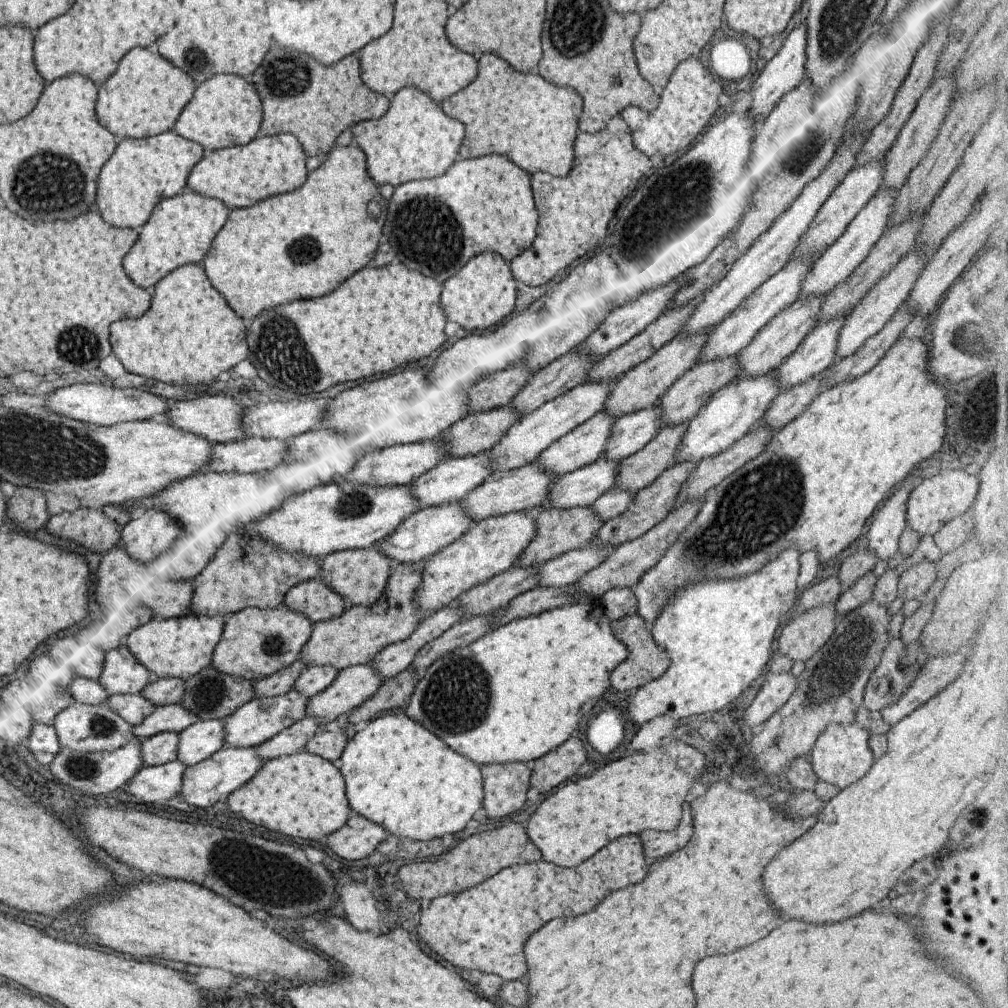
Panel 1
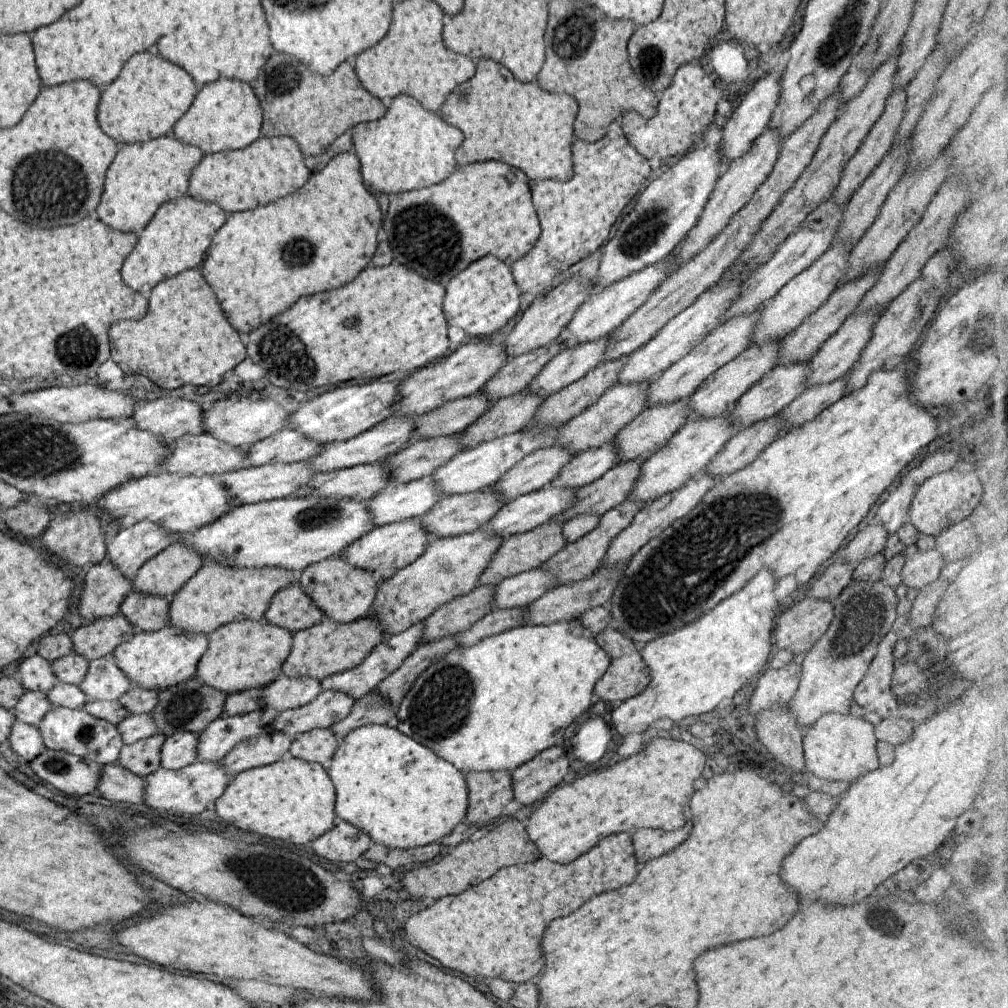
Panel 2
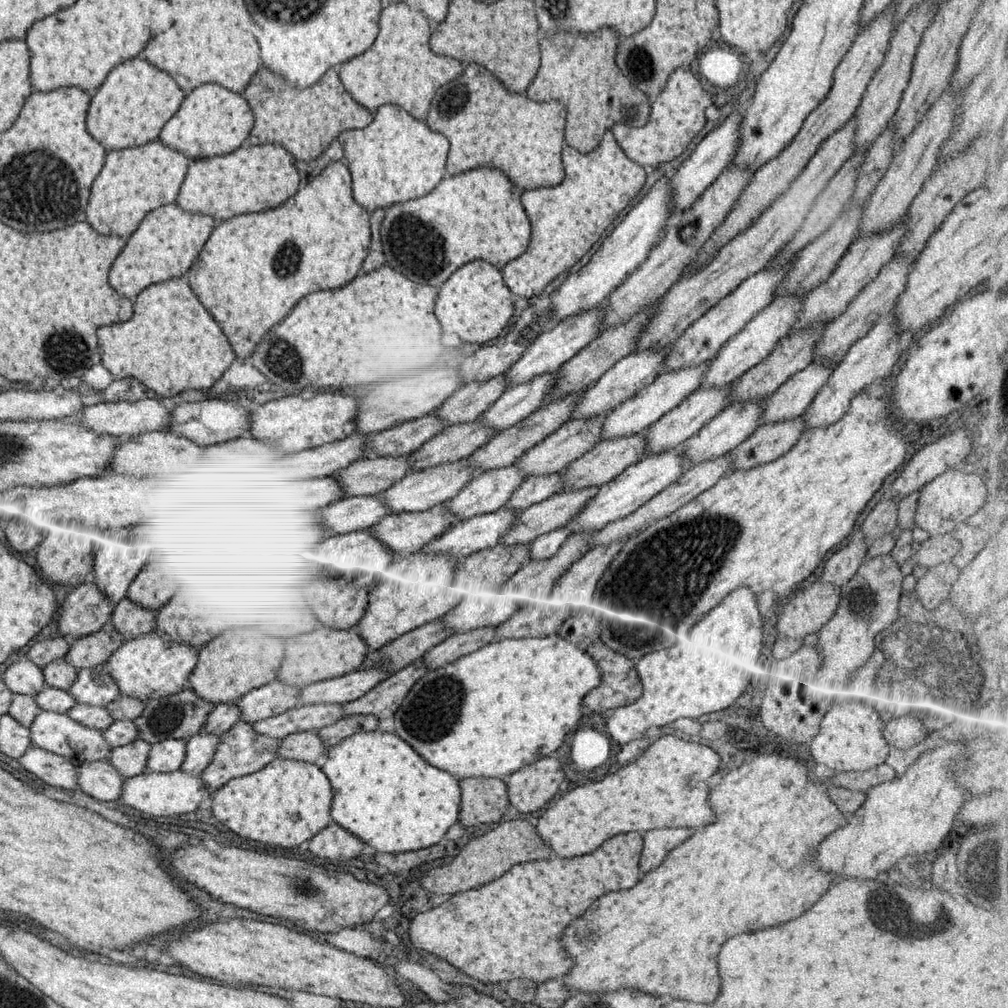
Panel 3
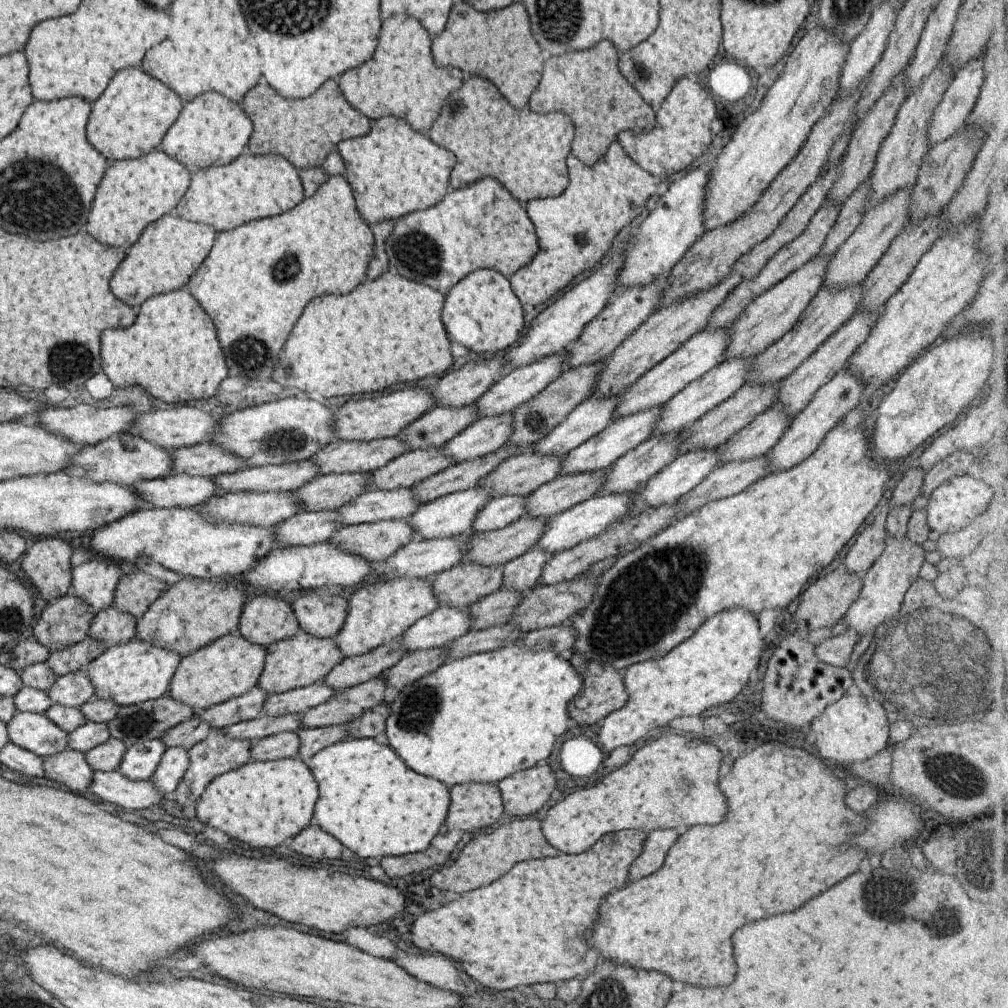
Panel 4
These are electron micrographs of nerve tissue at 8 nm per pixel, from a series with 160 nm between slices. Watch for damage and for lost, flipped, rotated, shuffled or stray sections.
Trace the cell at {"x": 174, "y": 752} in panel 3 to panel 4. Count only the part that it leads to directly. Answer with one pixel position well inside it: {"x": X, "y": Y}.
{"x": 140, "y": 760}

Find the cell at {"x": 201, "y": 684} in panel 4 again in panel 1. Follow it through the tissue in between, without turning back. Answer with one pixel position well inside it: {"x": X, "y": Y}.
{"x": 255, "y": 643}

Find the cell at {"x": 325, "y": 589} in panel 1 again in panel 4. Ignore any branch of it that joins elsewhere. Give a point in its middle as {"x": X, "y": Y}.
{"x": 264, "y": 620}

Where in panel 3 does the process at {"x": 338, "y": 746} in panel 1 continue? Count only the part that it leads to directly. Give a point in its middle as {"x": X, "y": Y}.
{"x": 298, "y": 746}

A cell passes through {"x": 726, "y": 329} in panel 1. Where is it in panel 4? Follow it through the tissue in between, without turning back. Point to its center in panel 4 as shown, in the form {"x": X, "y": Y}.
{"x": 599, "y": 453}

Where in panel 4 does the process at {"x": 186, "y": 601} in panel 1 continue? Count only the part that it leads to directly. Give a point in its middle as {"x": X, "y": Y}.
{"x": 111, "y": 627}

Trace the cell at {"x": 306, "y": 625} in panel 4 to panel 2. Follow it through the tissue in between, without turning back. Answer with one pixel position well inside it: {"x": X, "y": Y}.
{"x": 343, "y": 594}

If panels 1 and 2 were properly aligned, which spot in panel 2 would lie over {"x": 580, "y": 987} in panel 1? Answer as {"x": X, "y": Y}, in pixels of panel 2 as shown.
{"x": 576, "y": 990}

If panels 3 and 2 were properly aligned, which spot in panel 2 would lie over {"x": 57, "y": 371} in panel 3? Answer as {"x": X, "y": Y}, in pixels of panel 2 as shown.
{"x": 62, "y": 372}

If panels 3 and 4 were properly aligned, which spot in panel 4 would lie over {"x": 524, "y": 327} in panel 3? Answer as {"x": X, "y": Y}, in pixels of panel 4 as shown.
{"x": 529, "y": 328}

